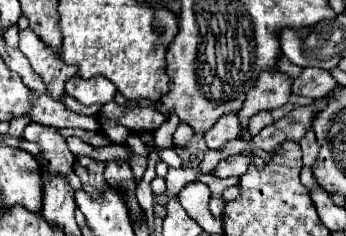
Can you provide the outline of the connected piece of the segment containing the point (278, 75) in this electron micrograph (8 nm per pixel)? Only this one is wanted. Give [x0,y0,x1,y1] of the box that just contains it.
[239,71,291,131]

